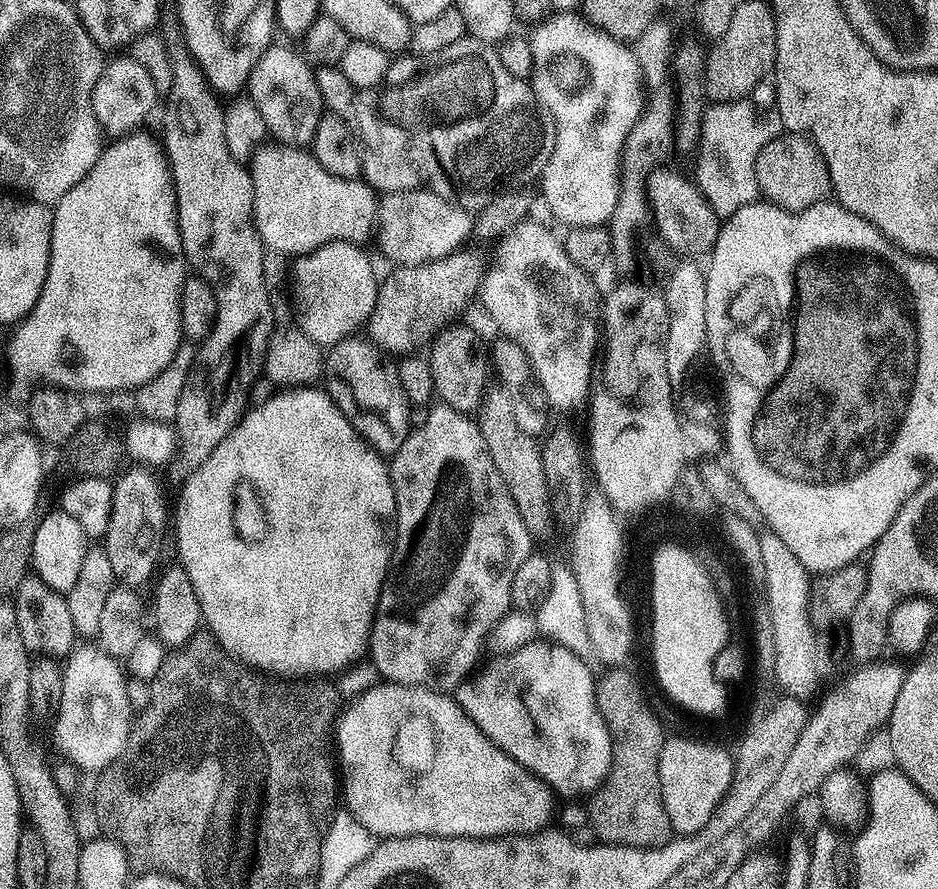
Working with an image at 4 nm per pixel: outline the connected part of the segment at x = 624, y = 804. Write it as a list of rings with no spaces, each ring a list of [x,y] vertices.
[[[612,666],[607,669],[608,672],[604,677],[596,680],[596,705],[602,714],[602,718],[606,722],[606,730],[610,734],[610,742],[612,743],[612,765],[608,771],[608,776],[604,779],[603,784],[592,793],[590,803],[587,805],[588,819],[590,821],[591,831],[596,831],[595,839],[605,844],[621,844],[622,846],[630,846],[631,848],[653,848],[654,846],[662,846],[666,841],[672,839],[674,833],[670,826],[670,818],[666,818],[666,810],[662,802],[662,786],[658,782],[658,758],[662,754],[662,746],[666,739],[664,728],[660,725],[658,717],[652,713],[652,708],[648,705],[648,700],[644,697],[644,692],[640,689],[640,684],[627,672],[627,667]]]

